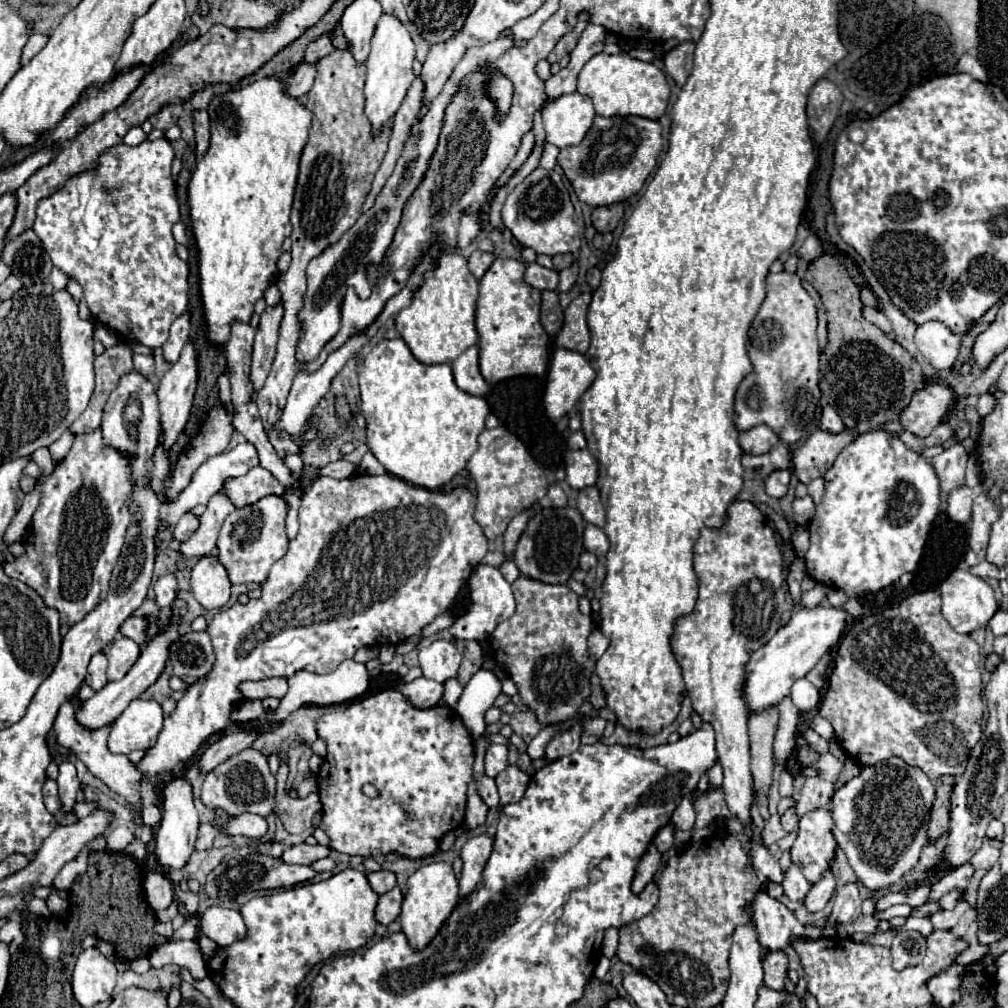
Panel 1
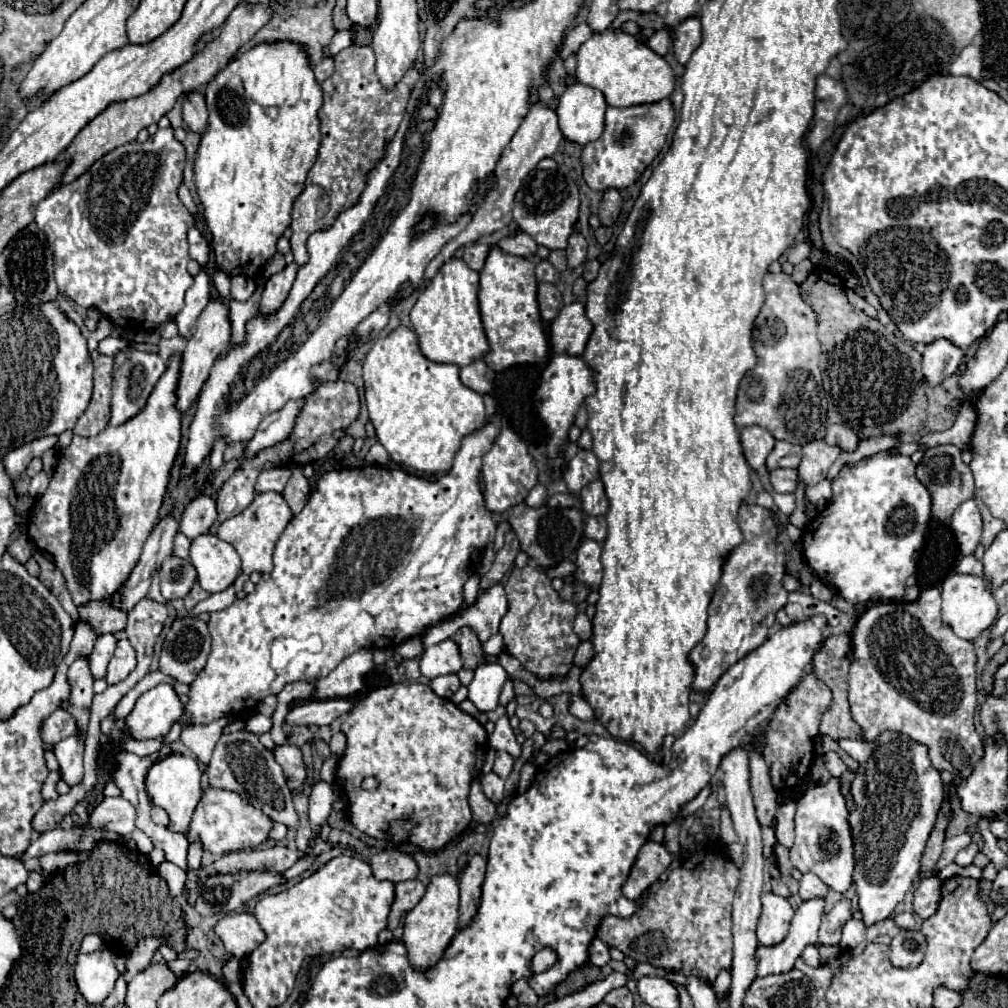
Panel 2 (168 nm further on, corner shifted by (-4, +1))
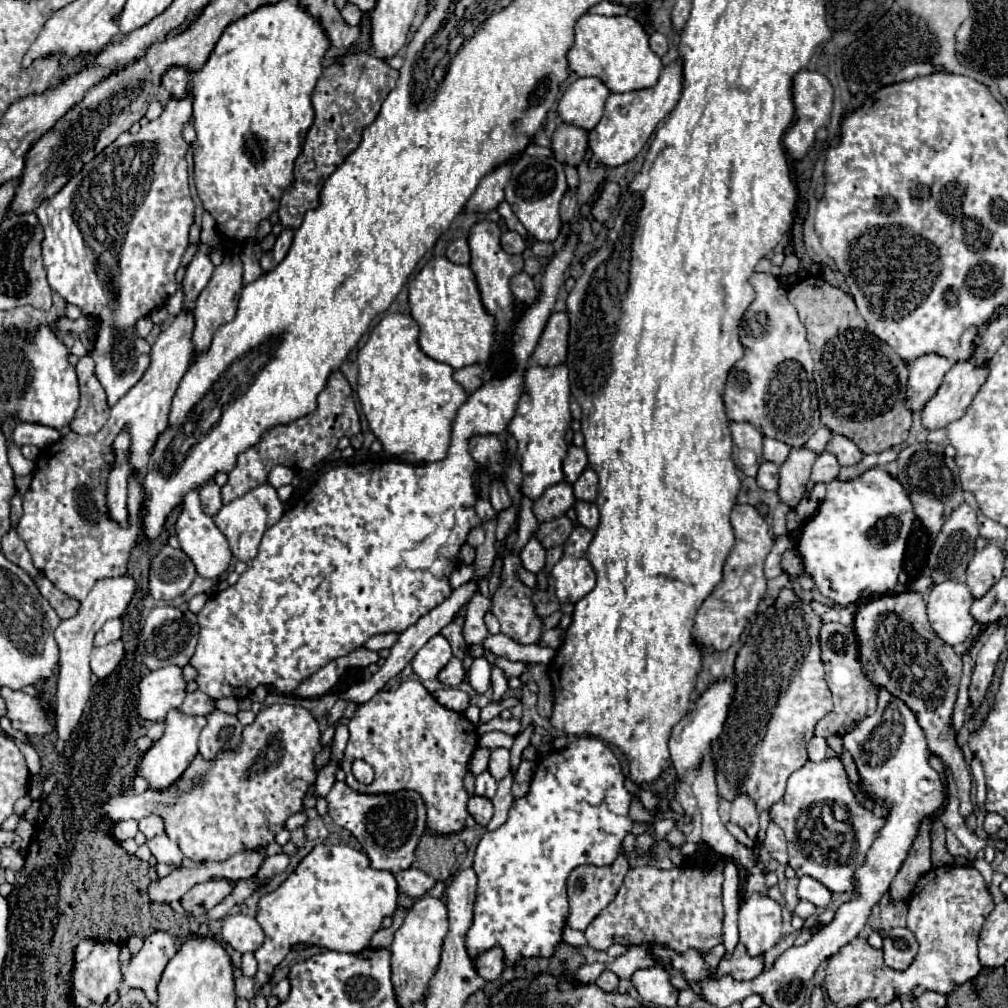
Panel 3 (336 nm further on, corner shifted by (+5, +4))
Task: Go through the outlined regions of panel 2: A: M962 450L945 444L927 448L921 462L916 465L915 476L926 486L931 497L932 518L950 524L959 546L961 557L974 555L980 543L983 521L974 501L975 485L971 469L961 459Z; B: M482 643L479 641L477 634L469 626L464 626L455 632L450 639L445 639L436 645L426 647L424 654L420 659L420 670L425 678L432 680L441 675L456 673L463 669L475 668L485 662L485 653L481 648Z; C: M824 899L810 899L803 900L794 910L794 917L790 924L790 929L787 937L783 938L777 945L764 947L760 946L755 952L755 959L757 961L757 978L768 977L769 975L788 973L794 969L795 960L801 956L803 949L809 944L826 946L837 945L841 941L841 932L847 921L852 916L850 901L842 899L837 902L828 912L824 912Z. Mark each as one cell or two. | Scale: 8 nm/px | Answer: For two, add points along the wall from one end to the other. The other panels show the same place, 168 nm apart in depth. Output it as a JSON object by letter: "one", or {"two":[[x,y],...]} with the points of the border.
{"A":{"two":[[973,499],[968,498],[952,513],[949,520],[950,523]]},"B":{"two":[[450,637],[458,647],[463,667]]},"C":{"two":[[825,913],[818,926],[818,944]]}}

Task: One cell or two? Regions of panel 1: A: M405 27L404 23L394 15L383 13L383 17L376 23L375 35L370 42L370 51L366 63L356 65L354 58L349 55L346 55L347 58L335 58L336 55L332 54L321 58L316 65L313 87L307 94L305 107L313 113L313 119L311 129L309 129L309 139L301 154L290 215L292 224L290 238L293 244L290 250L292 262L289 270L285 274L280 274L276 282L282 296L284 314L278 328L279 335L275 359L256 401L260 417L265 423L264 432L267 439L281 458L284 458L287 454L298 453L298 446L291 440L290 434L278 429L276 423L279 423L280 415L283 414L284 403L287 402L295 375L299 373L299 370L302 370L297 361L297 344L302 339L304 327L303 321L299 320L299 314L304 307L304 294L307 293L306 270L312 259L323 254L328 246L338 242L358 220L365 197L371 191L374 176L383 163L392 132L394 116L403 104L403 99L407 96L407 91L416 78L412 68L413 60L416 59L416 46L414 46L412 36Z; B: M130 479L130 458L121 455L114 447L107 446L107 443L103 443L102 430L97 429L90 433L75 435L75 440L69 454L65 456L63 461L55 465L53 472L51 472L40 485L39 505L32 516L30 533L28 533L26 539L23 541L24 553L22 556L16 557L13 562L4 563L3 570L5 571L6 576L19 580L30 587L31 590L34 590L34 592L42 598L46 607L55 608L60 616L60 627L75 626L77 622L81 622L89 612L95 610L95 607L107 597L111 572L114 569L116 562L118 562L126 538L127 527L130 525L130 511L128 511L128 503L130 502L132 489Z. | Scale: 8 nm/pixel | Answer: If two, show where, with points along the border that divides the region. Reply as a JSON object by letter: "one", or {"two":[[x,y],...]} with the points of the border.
{"A":{"two":[[365,64],[364,116],[373,133],[384,126],[390,128]]},"B":"one"}

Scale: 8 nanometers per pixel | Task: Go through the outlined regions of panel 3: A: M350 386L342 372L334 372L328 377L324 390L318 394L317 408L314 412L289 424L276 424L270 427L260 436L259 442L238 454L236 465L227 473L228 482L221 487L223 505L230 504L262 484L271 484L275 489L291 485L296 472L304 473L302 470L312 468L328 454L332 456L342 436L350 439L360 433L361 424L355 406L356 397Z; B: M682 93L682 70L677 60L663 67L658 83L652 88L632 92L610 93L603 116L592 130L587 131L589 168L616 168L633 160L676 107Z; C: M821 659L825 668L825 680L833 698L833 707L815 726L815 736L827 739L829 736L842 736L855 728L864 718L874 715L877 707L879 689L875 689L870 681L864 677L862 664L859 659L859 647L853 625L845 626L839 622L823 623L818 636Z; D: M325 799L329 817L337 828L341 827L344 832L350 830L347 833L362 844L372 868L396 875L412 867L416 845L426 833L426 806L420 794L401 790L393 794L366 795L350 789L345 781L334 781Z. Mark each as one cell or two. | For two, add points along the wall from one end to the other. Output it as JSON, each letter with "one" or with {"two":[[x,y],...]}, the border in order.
{"A":{"two":[[295,472],[289,466],[278,464],[267,474],[268,482]]},"B":"one","C":"one","D":"one"}

